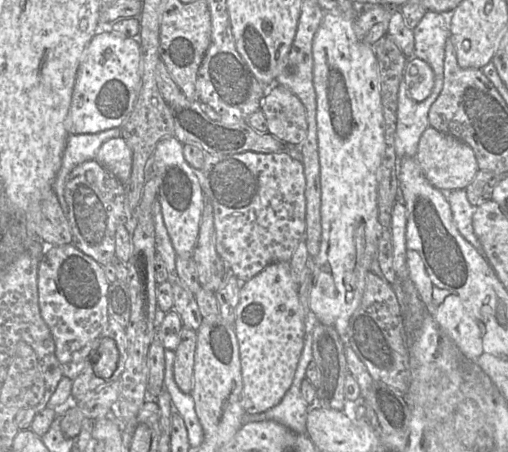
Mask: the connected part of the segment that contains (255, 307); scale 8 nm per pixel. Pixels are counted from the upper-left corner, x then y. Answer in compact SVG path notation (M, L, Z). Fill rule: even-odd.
M289 262L271 263L253 278L241 282L240 300L233 325L239 345L243 382L241 406L246 414L260 414L278 405L289 390L306 337L307 322Z

